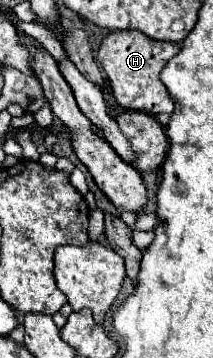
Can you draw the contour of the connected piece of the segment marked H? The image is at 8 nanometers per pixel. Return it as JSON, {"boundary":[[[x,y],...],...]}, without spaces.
{"boundary":[[[112,31],[100,45],[96,59],[108,75],[108,83],[114,91],[114,99],[130,111],[142,111],[150,115],[172,113],[174,103],[168,95],[168,89],[160,81],[162,67],[180,51],[176,43],[154,41],[140,31]]]}

